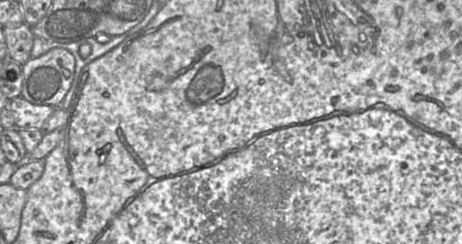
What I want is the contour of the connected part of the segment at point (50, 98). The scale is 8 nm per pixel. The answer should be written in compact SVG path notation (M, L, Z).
M55 48L22 66L20 97L34 105L59 106L69 92L75 76L74 55Z

